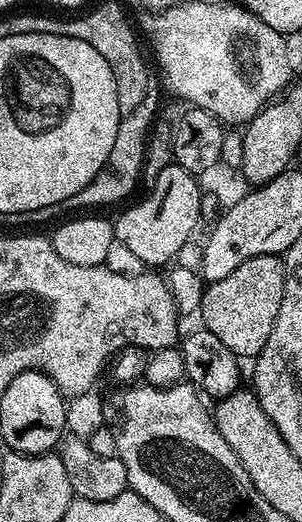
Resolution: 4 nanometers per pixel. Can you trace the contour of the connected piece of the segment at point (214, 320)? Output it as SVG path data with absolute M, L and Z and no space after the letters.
M278 255L250 257L242 261L234 273L222 277L222 281L214 281L205 286L198 319L201 319L204 329L214 333L237 357L255 357L266 345L266 341L270 341L270 329L274 329L283 292L283 258Z

